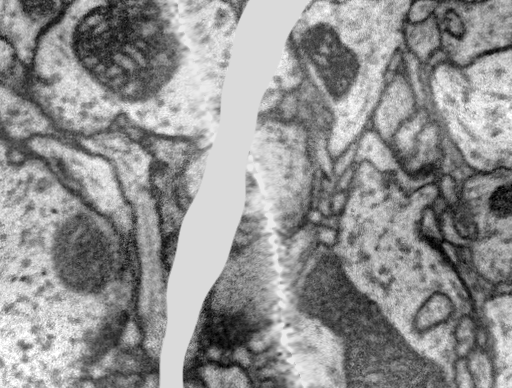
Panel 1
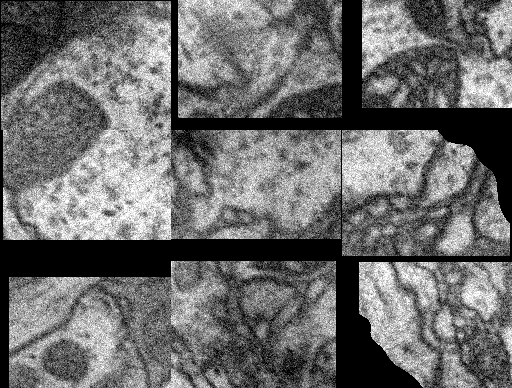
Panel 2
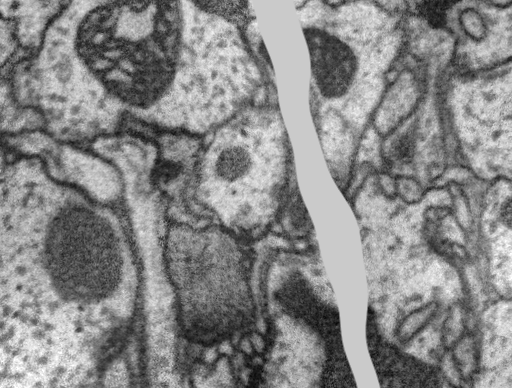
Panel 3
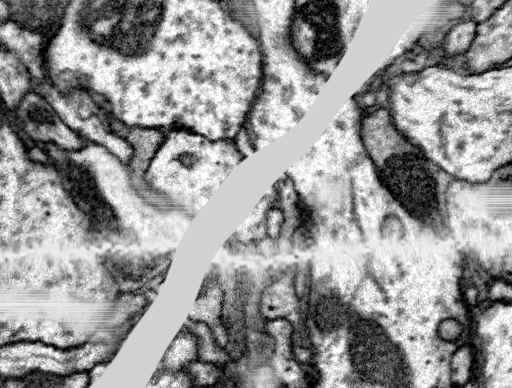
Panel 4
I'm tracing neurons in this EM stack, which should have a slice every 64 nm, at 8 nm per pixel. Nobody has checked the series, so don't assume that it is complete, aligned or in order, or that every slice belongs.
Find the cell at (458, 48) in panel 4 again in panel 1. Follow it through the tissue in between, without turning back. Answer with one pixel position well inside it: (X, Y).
(423, 39)

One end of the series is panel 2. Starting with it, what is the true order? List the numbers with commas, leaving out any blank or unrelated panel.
2, 3, 1, 4

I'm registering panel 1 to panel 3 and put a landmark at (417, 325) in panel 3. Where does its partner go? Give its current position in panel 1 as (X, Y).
(426, 325)

